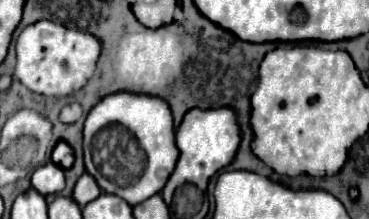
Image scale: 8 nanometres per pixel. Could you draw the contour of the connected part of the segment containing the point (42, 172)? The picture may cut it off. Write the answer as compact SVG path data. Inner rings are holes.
M54 163L38 167L32 175L32 187L42 195L60 193L64 189L64 169L60 169Z

